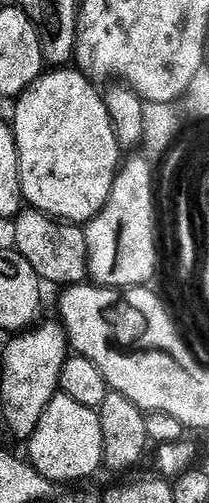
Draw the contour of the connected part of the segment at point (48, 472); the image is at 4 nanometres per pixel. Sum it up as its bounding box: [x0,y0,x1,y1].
[26,393,104,483]

